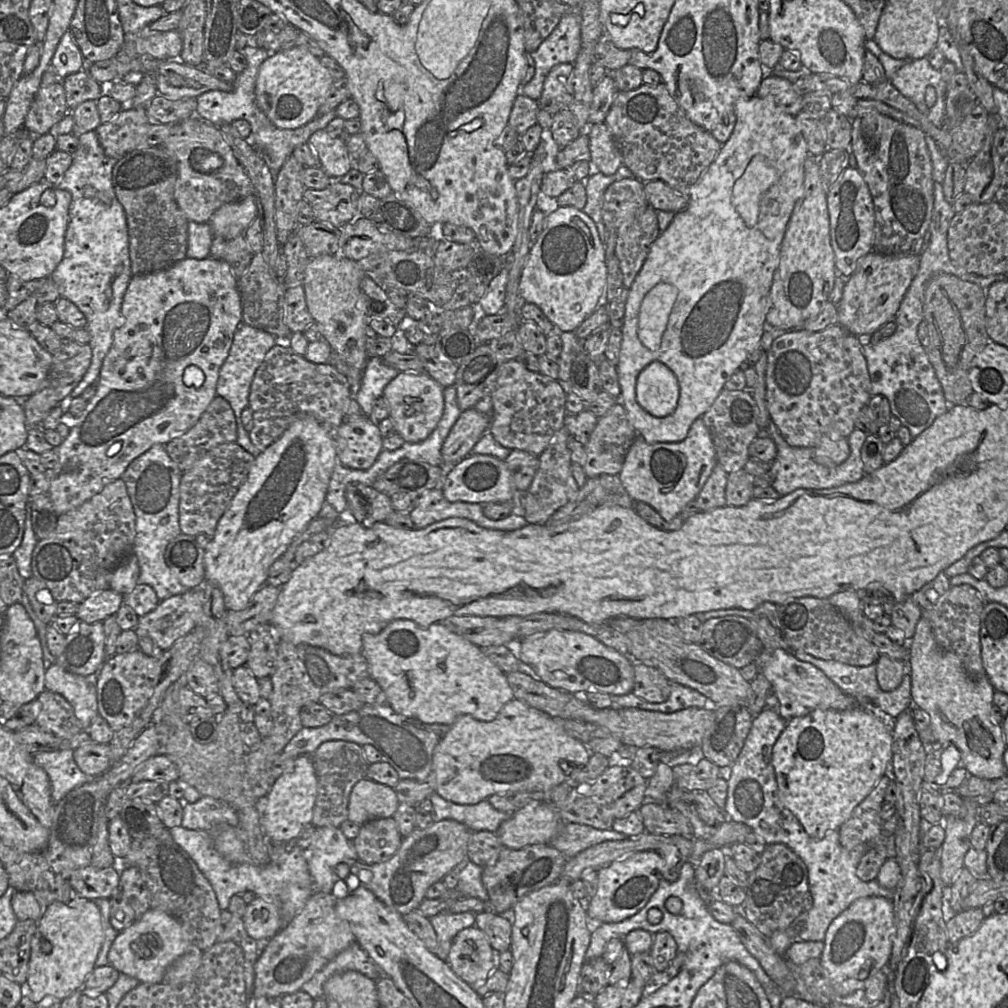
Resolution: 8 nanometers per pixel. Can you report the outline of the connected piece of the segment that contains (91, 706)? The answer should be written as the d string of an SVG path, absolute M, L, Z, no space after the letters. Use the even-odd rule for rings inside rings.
M56 662L45 670L45 689L62 695L73 707L76 718L81 723L82 729L86 730L95 716L98 714L96 694L96 676L81 676L64 670Z

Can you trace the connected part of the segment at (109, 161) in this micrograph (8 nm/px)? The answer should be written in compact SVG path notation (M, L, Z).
M91 130L78 136L79 145L71 153L71 166L54 187L71 194L68 224L65 232L64 253L50 278L59 294L74 303L84 314L90 334L91 364L78 385L58 406L68 412L71 400L81 396L84 390L96 383L114 332L123 324L121 304L132 278L129 258L128 228L124 209L118 201L112 184L115 159L105 155L97 133Z

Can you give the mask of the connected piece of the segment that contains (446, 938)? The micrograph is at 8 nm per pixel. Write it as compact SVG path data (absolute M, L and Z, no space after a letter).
M443 911L429 918L439 942L436 956L447 962L454 937L462 929L475 925L475 915L471 912L450 913Z

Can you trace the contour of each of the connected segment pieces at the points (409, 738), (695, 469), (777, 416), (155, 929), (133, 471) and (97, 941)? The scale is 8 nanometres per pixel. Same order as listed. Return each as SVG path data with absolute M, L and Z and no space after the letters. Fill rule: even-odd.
M364 704L358 710L342 715L333 715L331 721L321 727L303 727L284 747L282 753L296 758L301 754L312 755L326 741L344 740L360 746L373 745L382 755L382 761L388 762L398 773L400 779L422 781L432 772L434 748L449 730L443 724L426 724L414 718L398 714L386 705L372 706Z
M699 417L691 424L686 438L680 442L648 444L637 434L618 476L634 502L647 503L665 521L671 521L688 502L697 497L716 465L715 448L709 430L702 417Z
M836 323L821 331L794 328L773 339L768 350L766 404L771 420L785 442L793 447L814 448L823 436L847 438L855 429L855 419L870 399L870 375L863 354L863 341Z
M149 909L119 932L109 950L108 962L120 973L136 978L140 983L160 984L168 967L193 948L196 947L188 940L187 933L176 918L162 910Z
M154 444L134 459L121 476L127 487L136 517L136 537L132 552L138 558L140 568L138 584L150 585L160 601L183 594L188 590L170 571L164 559L168 544L181 533L179 500L182 473L168 455L165 445Z
M74 893L73 899L68 903L55 901L46 906L31 940L27 979L31 990L30 999L35 1004L51 1000L62 1001L76 990L81 990L96 967L103 942L101 912L94 900L78 897ZM43 940L51 943L51 952L42 951Z

